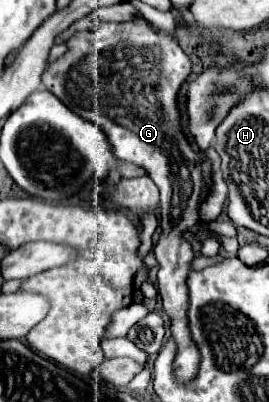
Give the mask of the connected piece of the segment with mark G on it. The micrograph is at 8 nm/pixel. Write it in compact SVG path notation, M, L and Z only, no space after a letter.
M145 18L123 24L105 22L93 32L77 32L65 44L67 52L51 62L41 76L45 88L71 112L101 128L111 152L123 162L141 166L161 192L161 238L153 248L161 266L157 288L171 318L171 336L179 344L177 376L189 380L197 372L199 352L185 322L185 276L191 270L193 250L181 234L199 222L201 170L197 170L197 152L181 132L177 92L191 72L191 60L173 38L157 34Z

